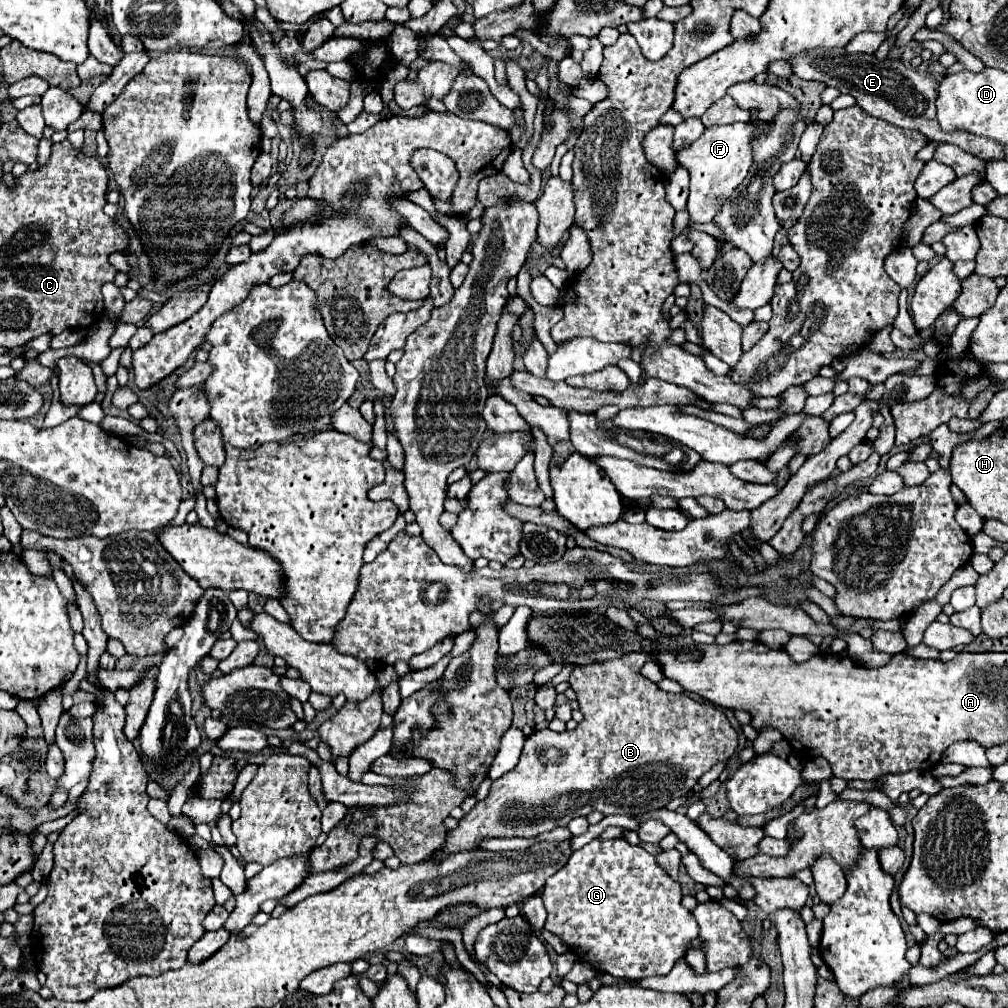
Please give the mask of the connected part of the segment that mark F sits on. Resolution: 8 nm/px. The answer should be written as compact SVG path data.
M751 121L719 125L719 127L707 127L697 141L677 151L677 161L691 175L691 185L689 185L691 193L687 201L687 211L691 221L709 223L717 213L717 205L723 203L723 199L727 199L739 183L743 183L753 163L753 147L751 147L753 139L755 139L755 125Z

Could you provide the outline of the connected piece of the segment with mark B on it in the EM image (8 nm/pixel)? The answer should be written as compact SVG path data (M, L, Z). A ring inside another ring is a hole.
M629 651L627 655L621 655L619 659L611 659L609 663L589 663L589 665L579 665L575 667L575 671L571 673L571 679L569 679L569 685L571 689L575 691L577 695L577 701L579 701L579 709L583 713L583 721L573 729L573 731L563 731L563 733L555 733L551 729L543 729L543 731L535 731L529 739L525 739L525 747L521 751L521 757L519 757L519 763L513 771L509 771L507 775L499 777L493 781L491 785L491 791L487 795L487 799L483 801L477 801L477 805L459 821L459 825L455 829L451 829L447 833L447 843L443 843L443 847L439 851L435 851L429 859L435 859L439 863L439 859L443 859L443 855L451 855L451 853L459 853L459 851L475 851L479 849L479 843L485 841L485 839L493 839L493 837L535 837L543 831L551 831L555 827L565 827L571 819L575 817L581 817L581 815L589 815L591 811L601 811L603 815L639 815L639 813L645 813L649 809L655 809L655 807L665 807L669 801L677 799L677 797L685 797L691 793L691 789L695 787L697 779L707 773L713 765L717 763L723 763L727 761L735 747L737 747L737 733L735 729L731 727L729 719L725 717L725 713L713 705L707 705L707 703L699 703L695 699L691 699L689 695L685 693L667 693L667 691L661 691L657 683L649 681L647 677L643 677L639 673L639 669L651 661L651 653L647 651ZM547 805L555 805L557 809L557 815L547 815L545 813L545 807Z

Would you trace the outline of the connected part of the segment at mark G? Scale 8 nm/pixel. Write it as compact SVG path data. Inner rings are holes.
M593 839L589 845L573 851L567 865L547 879L541 897L549 913L545 929L563 939L579 961L589 963L599 973L611 973L613 977L643 979L667 975L673 965L685 957L687 943L699 935L695 917L681 905L683 893L679 881L657 865L649 851L641 845L627 843L625 839Z

